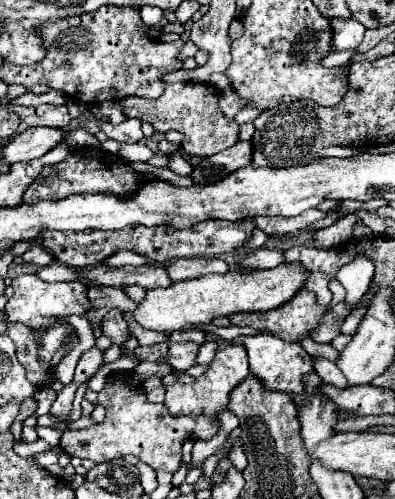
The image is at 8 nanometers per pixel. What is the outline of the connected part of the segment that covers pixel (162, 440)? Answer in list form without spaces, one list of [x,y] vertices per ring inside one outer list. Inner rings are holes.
[[[118,378],[112,386],[104,386],[98,398],[98,402],[106,408],[104,422],[81,430],[65,430],[60,438],[60,448],[66,450],[68,456],[88,458],[96,462],[112,460],[124,454],[134,454],[150,468],[174,474],[180,468],[182,444],[186,434],[194,432],[198,440],[210,440],[220,428],[220,422],[208,420],[204,416],[198,420],[186,416],[172,418],[164,404],[152,404],[144,394],[136,394],[140,394],[140,384],[134,378]]]

